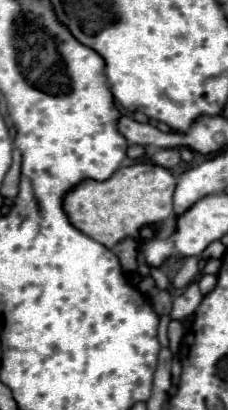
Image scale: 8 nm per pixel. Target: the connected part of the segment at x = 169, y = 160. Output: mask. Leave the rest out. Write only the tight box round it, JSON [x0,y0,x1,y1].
[152,149,180,169]

